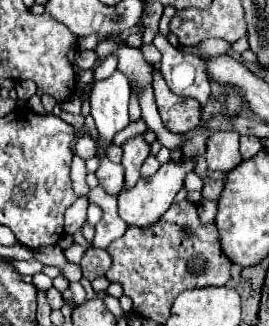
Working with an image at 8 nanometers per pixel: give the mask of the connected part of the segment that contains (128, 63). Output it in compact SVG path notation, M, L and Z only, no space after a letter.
M104 39L104 41L100 41L98 47L96 47L96 55L98 55L100 61L106 59L106 57L110 57L110 55L116 55L116 59L118 59L118 71L128 77L132 89L136 91L136 95L138 95L138 105L140 105L140 109L142 109L142 119L144 119L146 125L156 133L158 143L164 145L164 147L168 147L170 151L182 149L182 147L184 147L184 141L188 141L190 135L194 135L194 133L198 131L198 127L194 127L190 133L174 135L174 133L170 133L170 131L162 125L162 119L160 119L160 113L158 113L158 107L156 107L156 99L154 99L154 89L152 89L152 73L156 71L156 67L146 61L146 57L142 55L142 51L140 51L138 47L130 47L130 45L126 45L126 43L118 43L118 39Z

